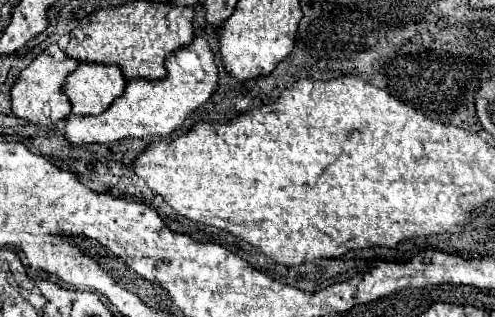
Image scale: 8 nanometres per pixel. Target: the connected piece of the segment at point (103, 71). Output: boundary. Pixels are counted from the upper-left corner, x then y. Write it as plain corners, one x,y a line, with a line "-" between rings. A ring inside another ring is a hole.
82,63
64,81
64,93
72,105
74,115
104,113
110,103
122,95
126,79
116,65

